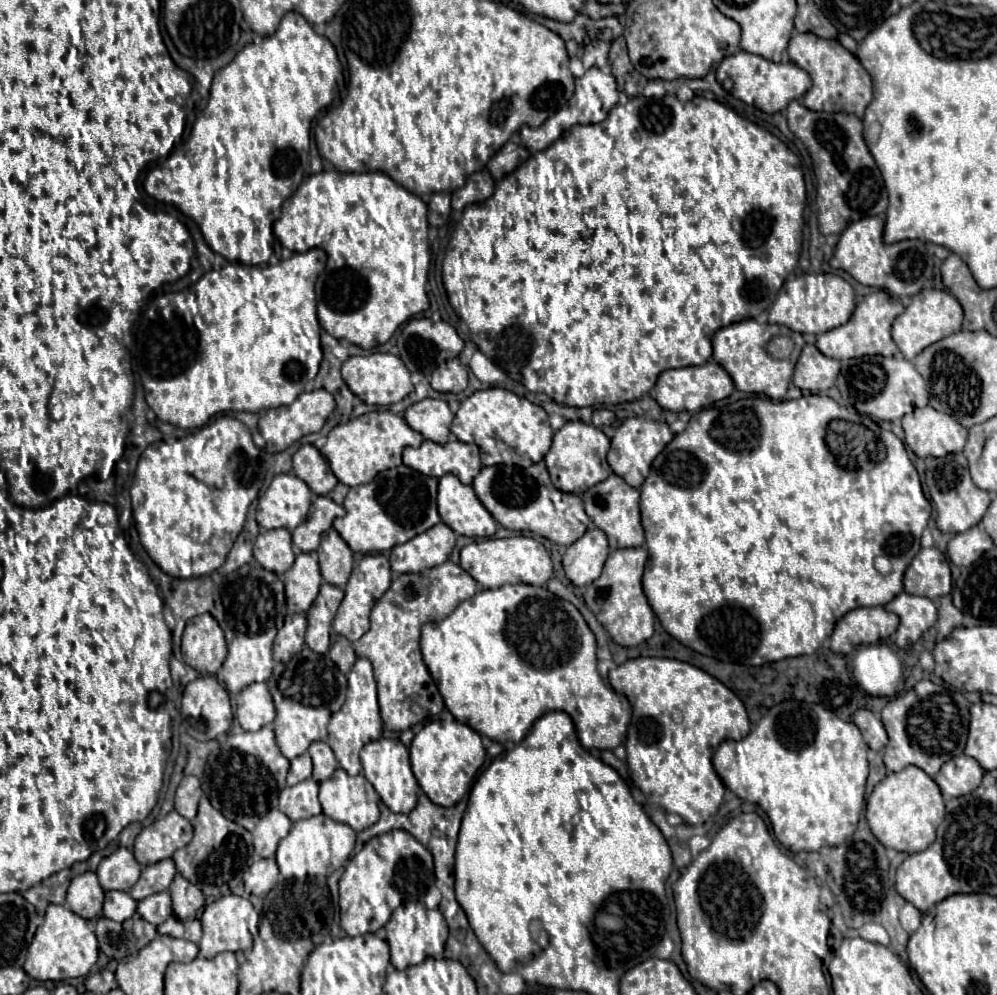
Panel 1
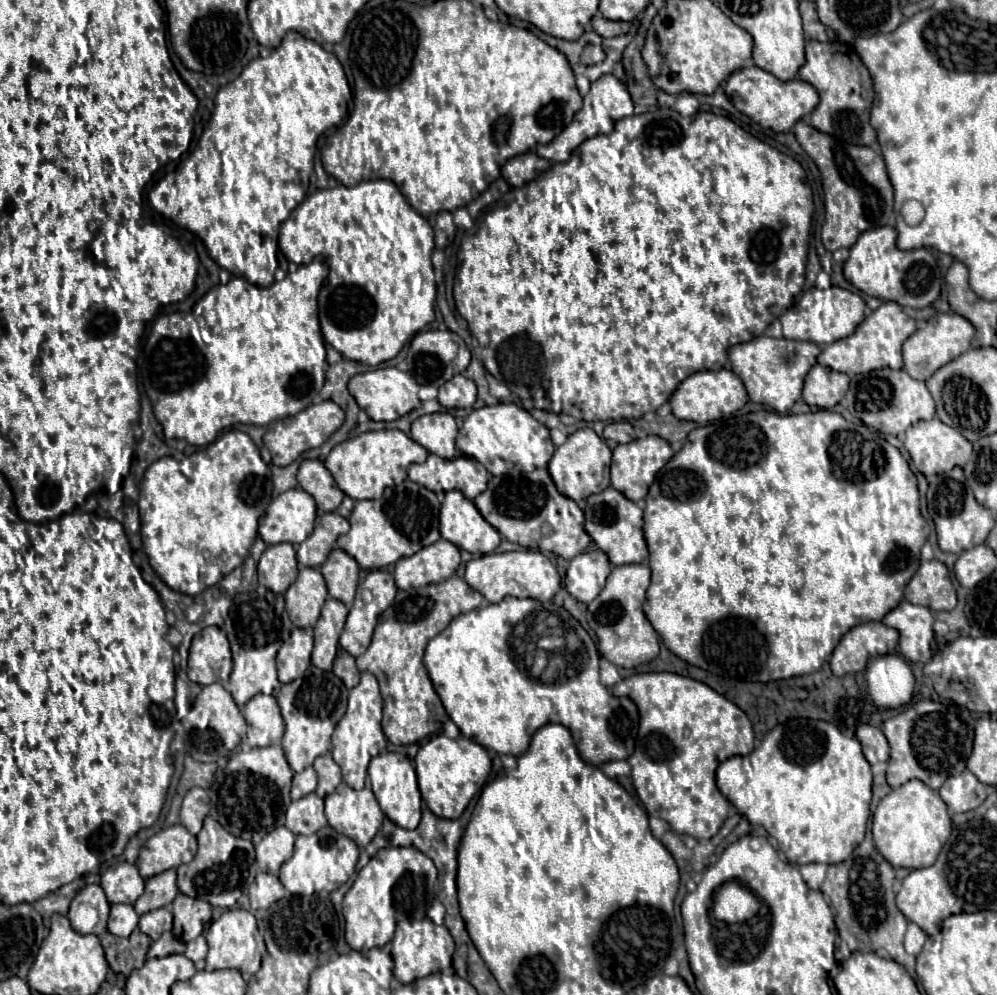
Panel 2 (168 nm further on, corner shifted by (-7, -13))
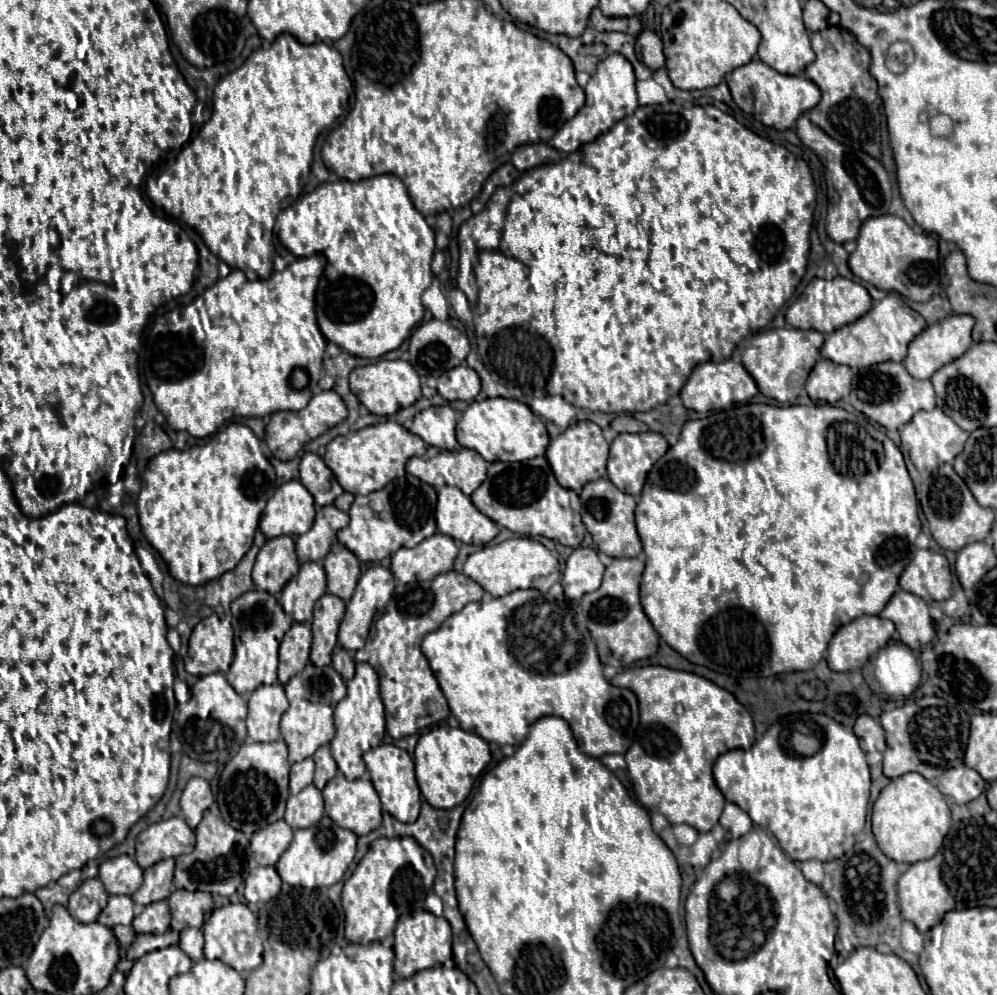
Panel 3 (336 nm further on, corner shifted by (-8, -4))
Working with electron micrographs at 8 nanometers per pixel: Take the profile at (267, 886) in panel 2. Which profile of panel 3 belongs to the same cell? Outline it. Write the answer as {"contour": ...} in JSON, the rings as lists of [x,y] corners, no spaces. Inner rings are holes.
{"contour":[[[255,867],[245,879],[245,899],[249,903],[269,901],[281,891],[281,877],[275,867]]]}

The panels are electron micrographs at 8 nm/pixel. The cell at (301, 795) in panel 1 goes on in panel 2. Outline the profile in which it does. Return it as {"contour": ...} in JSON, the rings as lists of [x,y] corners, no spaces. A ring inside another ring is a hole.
{"contour":[[[314,792],[300,800],[294,800],[286,810],[286,828],[290,828],[290,832],[294,832],[296,836],[314,834],[324,826],[326,826],[324,800]]]}

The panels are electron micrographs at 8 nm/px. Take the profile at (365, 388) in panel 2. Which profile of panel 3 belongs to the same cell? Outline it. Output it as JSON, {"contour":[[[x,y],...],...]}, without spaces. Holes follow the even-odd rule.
{"contour":[[[377,361],[365,367],[357,367],[349,375],[351,391],[357,395],[357,399],[369,409],[369,413],[375,415],[393,415],[403,407],[413,405],[421,397],[421,385],[419,375],[415,375],[415,369],[407,361]]]}

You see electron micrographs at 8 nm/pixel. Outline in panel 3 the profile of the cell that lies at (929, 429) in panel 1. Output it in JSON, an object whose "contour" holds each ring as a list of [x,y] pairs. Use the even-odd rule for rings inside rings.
{"contour":[[[937,407],[933,411],[915,413],[913,419],[909,421],[909,425],[905,425],[901,429],[901,445],[909,451],[909,457],[919,471],[923,467],[933,471],[943,463],[951,463],[959,455],[959,451],[963,451],[967,437],[969,437],[969,433],[963,431],[951,417],[947,417]]]}

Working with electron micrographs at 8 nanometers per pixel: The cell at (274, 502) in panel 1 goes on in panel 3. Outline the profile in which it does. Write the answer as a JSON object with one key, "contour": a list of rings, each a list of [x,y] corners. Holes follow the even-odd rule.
{"contour":[[[299,481],[283,483],[267,501],[259,521],[265,537],[303,535],[315,519],[315,501]]]}

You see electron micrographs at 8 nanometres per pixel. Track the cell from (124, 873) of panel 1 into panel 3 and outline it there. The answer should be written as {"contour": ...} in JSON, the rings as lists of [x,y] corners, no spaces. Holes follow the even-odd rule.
{"contour":[[[119,855],[101,863],[99,879],[109,895],[133,895],[143,883],[143,869],[129,855]]]}

